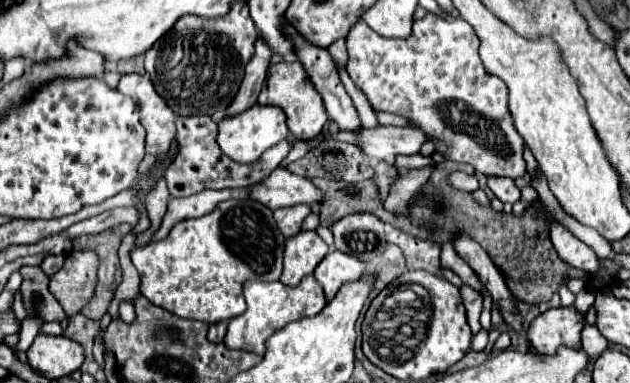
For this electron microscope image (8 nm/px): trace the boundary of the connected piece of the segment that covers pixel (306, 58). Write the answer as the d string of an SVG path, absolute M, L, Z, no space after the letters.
M284 19L284 33L292 39L296 59L304 65L304 69L306 69L306 73L308 73L312 85L314 85L316 91L322 95L324 105L326 105L326 113L330 115L330 119L334 119L334 121L340 125L340 129L346 129L346 131L358 131L358 129L360 129L360 117L358 117L358 111L356 111L356 107L352 105L352 99L348 97L344 85L340 83L340 77L338 77L338 71L336 71L336 65L334 65L330 53L328 53L326 49L318 47L318 45L308 43L308 41L306 41L306 39L304 39L304 37L302 37L302 35L300 35L286 19Z

